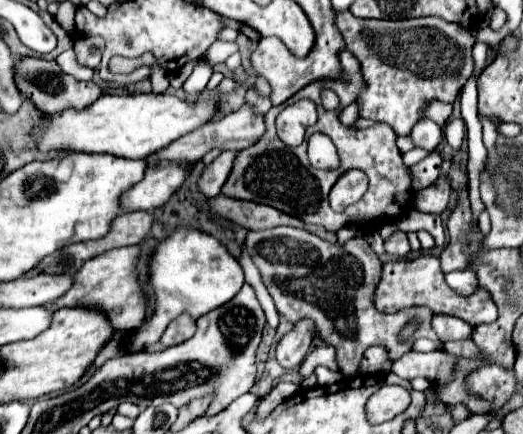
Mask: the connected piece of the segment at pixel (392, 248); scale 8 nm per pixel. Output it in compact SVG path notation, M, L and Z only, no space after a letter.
M394 231L392 237L384 241L384 249L386 249L386 253L390 253L390 255L406 257L408 251L410 251L410 245L408 245L408 239L406 239L406 233L402 231Z

